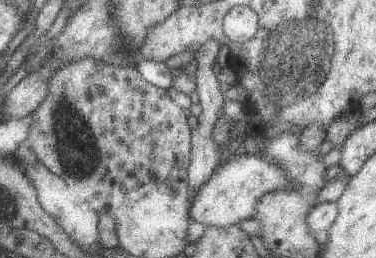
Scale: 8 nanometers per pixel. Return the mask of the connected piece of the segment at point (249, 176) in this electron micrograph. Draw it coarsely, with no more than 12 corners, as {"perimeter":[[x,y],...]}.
{"perimeter":[[257,154],[232,155],[191,200],[192,220],[254,219],[292,182]]}

